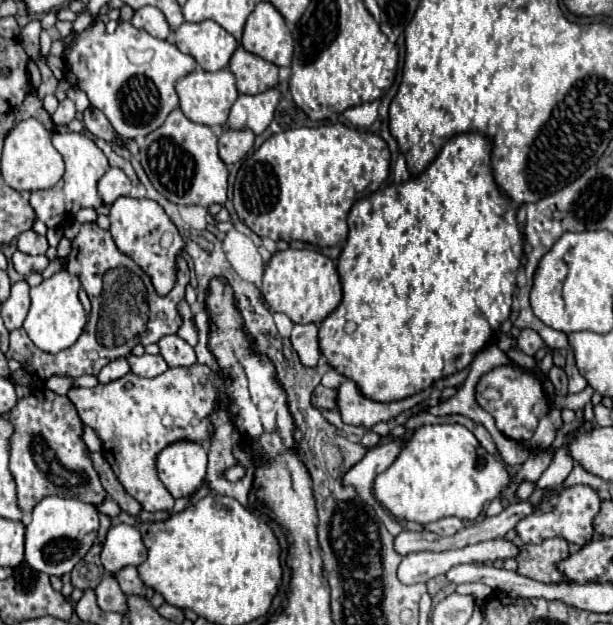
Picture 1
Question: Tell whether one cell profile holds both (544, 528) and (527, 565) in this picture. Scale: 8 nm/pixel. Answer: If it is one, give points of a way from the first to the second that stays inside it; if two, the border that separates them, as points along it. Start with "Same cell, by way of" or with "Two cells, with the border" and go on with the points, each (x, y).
Two cells, with the border (518, 543), (539, 545), (540, 543), (543, 543), (546, 539), (561, 537), (566, 539), (566, 541), (569, 541), (569, 544), (571, 546)

